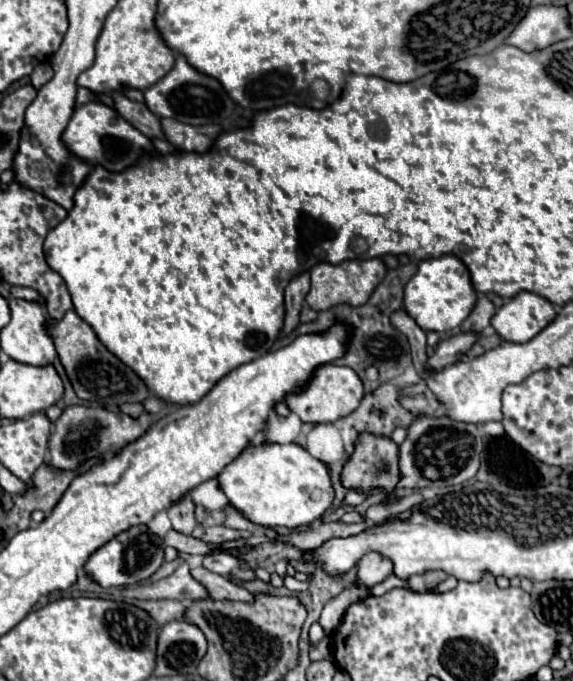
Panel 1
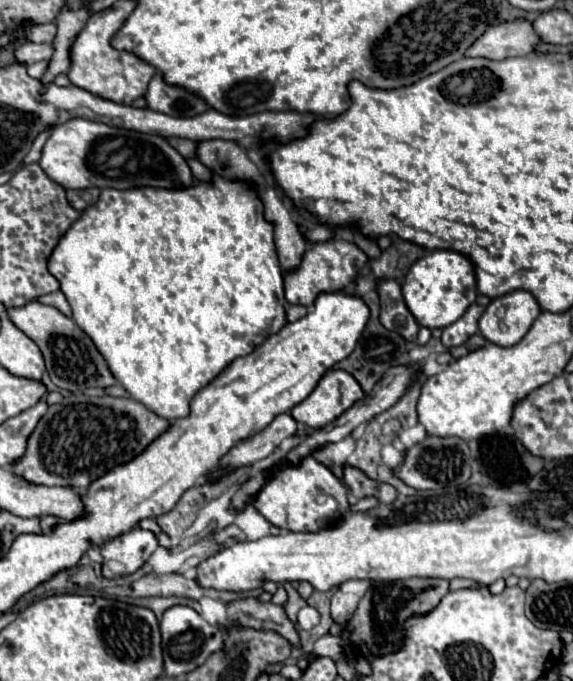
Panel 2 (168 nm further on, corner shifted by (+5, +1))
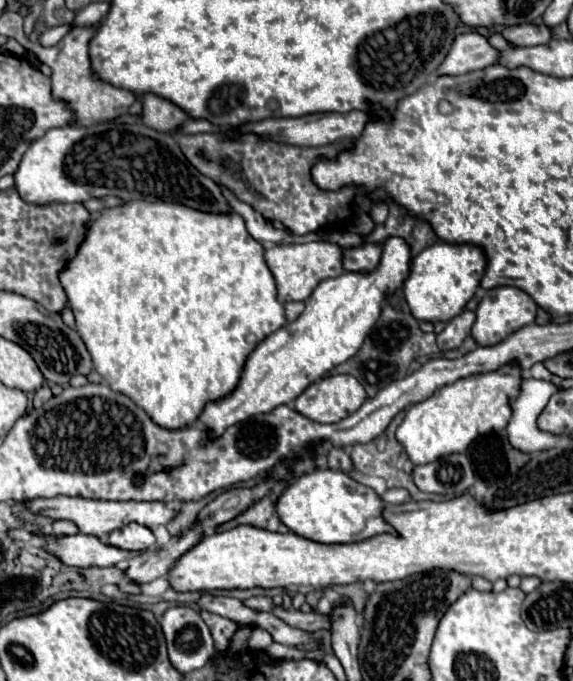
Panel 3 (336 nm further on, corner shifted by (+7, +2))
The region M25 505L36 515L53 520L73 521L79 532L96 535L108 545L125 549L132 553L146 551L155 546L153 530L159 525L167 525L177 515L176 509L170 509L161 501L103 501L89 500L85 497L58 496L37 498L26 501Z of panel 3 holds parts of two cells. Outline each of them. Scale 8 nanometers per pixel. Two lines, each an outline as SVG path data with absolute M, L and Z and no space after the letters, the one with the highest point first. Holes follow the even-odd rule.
M58 496L37 498L26 501L25 505L36 515L43 515L53 520L73 521L78 526L79 532L96 535L103 541L107 541L112 531L128 523L139 523L148 529L155 530L159 525L167 525L177 515L176 509L170 509L161 501L103 501L89 500L85 497Z
M132 522L112 531L106 542L108 545L113 545L132 553L142 552L155 546L155 536L152 532L153 530L148 529L148 527Z

